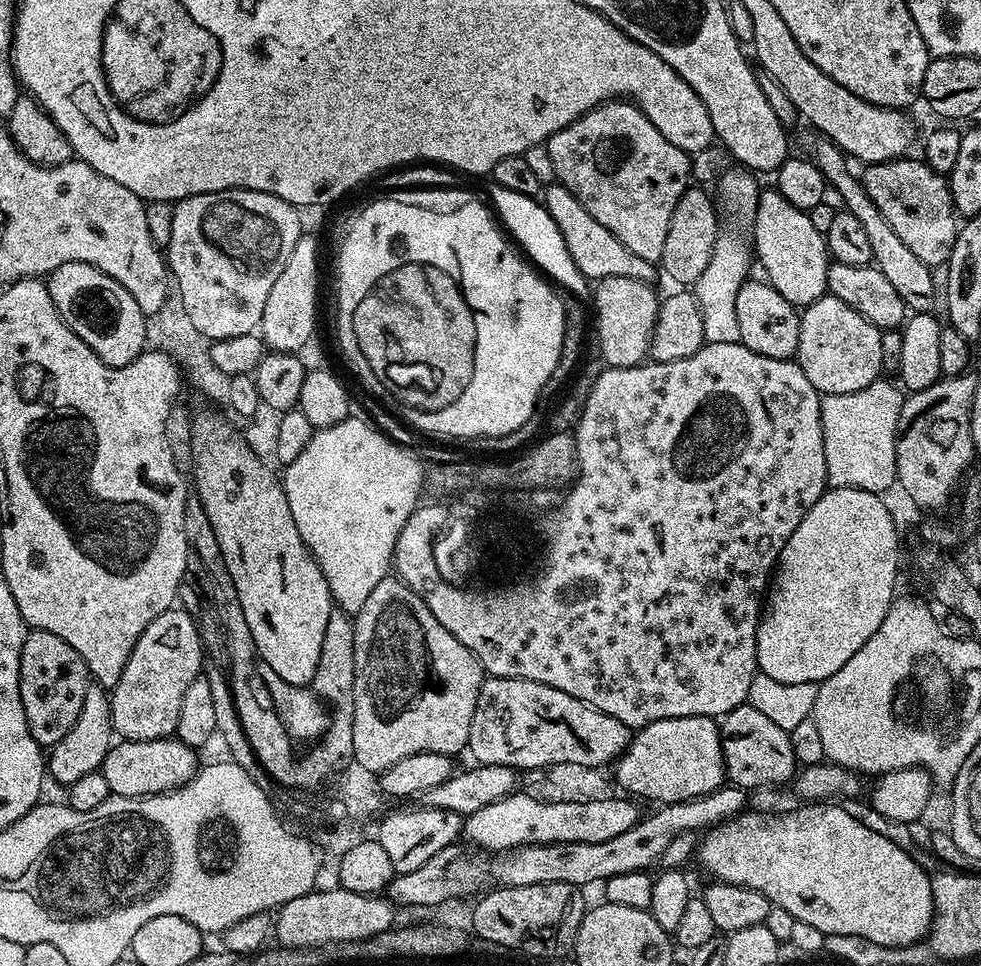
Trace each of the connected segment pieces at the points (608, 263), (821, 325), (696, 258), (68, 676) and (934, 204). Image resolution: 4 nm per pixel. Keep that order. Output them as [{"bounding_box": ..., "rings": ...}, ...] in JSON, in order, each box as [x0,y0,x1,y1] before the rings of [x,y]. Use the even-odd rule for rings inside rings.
[{"bounding_box":[542,182,658,282],"rings":[[[558,182],[547,185],[542,192],[542,205],[554,220],[554,225],[558,226],[574,265],[589,282],[605,280],[611,276],[655,281],[656,272],[658,276],[657,265],[646,258],[638,258],[634,250],[626,250],[626,246],[622,246],[622,242],[618,242],[618,238],[614,238],[614,234],[610,234],[610,230],[606,230],[602,222],[593,218],[590,210],[586,210],[586,206],[582,206],[582,202],[578,202],[578,198],[574,198],[574,194],[566,190],[566,186]]]},{"bounding_box":[794,294,885,396],"rings":[[[826,294],[800,312],[798,350],[794,359],[799,364],[802,374],[810,378],[810,386],[814,386],[817,392],[824,396],[854,394],[854,390],[862,390],[875,380],[881,379],[880,368],[885,367],[882,358],[882,332],[874,326],[874,322],[862,318],[858,310],[846,306],[846,302],[842,302],[837,296]]]},{"bounding_box":[658,186,722,286],"rings":[[[689,186],[682,194],[682,198],[678,198],[678,206],[674,206],[674,215],[670,218],[670,230],[666,230],[666,242],[662,245],[662,258],[658,262],[663,275],[665,272],[676,283],[676,286],[695,285],[702,270],[706,270],[706,265],[710,262],[710,254],[714,254],[714,242],[722,231],[720,220],[716,217],[716,206],[718,210],[717,201],[715,199],[712,201],[702,189],[696,186]]]},{"bounding_box":[20,630,89,746],"rings":[[[32,630],[25,635],[20,655],[22,710],[26,714],[26,726],[30,726],[30,734],[42,746],[62,742],[62,737],[70,734],[70,726],[74,726],[78,713],[82,710],[82,698],[86,698],[89,683],[88,667],[84,664],[84,659],[78,654],[78,650],[64,641],[63,635],[52,630]]]},{"bounding_box":[862,159,958,266],"rings":[[[912,159],[867,165],[862,172],[864,189],[866,194],[870,194],[874,206],[882,210],[882,218],[890,222],[894,234],[906,242],[906,247],[917,258],[922,258],[922,262],[929,266],[947,265],[958,229],[958,213],[952,201],[952,192],[941,173],[935,172],[923,159]]]}]

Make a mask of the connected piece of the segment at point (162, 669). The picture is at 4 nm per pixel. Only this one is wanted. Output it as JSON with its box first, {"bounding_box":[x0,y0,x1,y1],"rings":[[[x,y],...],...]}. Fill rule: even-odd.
{"bounding_box":[110,606,205,740],"rings":[[[173,606],[142,630],[122,678],[110,690],[112,730],[120,740],[167,740],[175,733],[182,697],[205,663],[200,632],[192,619],[193,613]]]}

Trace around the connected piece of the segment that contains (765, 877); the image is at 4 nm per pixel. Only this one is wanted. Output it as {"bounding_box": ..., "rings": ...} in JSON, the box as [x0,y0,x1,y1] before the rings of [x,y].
{"bounding_box":[698,802,934,949],"rings":[[[804,802],[799,806],[801,808],[796,808],[793,812],[764,813],[745,810],[730,820],[723,820],[721,824],[717,824],[716,827],[709,828],[703,833],[702,839],[699,841],[698,861],[700,860],[701,866],[712,875],[713,881],[758,890],[758,894],[766,894],[766,898],[779,911],[781,908],[785,912],[785,914],[783,913],[785,917],[810,922],[810,926],[822,930],[825,936],[861,936],[875,944],[898,949],[919,945],[929,935],[934,909],[930,895],[929,873],[924,873],[924,868],[915,860],[915,855],[894,846],[894,842],[890,842],[890,838],[882,838],[882,834],[874,834],[874,830],[870,830],[870,826],[862,826],[862,822],[850,818],[850,814],[846,814],[846,810],[839,803]]]}

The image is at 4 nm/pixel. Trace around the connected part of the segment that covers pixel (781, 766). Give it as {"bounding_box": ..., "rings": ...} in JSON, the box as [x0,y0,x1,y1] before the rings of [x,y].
{"bounding_box":[720,704,798,790],"rings":[[[749,704],[736,707],[720,724],[720,741],[724,754],[724,775],[735,786],[745,790],[760,786],[778,786],[795,777],[798,763],[789,731]]]}

